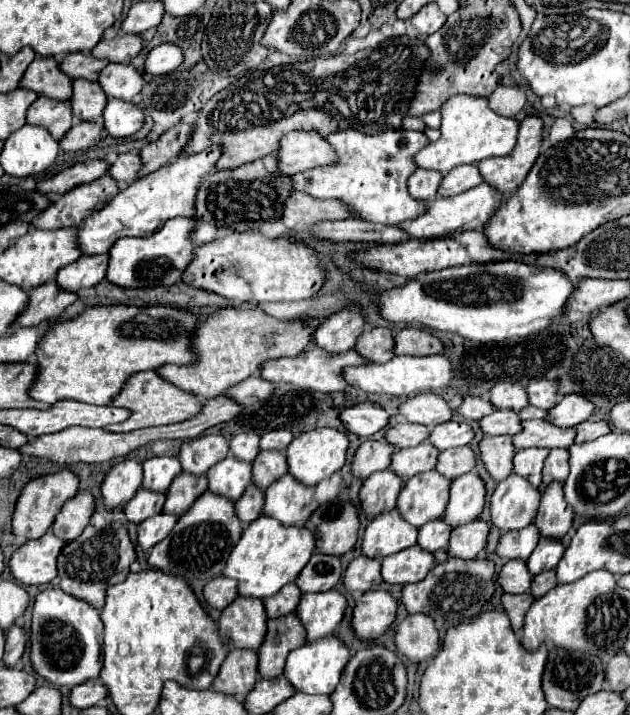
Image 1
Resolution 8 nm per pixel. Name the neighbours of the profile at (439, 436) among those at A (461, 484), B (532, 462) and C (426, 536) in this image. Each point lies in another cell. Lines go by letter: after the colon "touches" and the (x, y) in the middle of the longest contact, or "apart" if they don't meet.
A: apart
B: apart
C: apart

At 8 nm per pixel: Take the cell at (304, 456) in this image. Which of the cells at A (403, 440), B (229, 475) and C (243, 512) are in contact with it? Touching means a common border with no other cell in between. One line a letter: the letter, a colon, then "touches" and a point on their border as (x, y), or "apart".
A: apart
B: apart
C: apart

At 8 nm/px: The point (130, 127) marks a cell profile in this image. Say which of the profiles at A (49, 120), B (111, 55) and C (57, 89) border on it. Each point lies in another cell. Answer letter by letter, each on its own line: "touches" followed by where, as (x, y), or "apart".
A: apart
B: apart
C: apart

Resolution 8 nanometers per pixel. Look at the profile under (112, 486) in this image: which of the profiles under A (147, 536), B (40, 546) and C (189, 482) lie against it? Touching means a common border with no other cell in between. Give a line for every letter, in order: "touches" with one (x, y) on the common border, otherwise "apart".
A: apart
B: apart
C: apart

